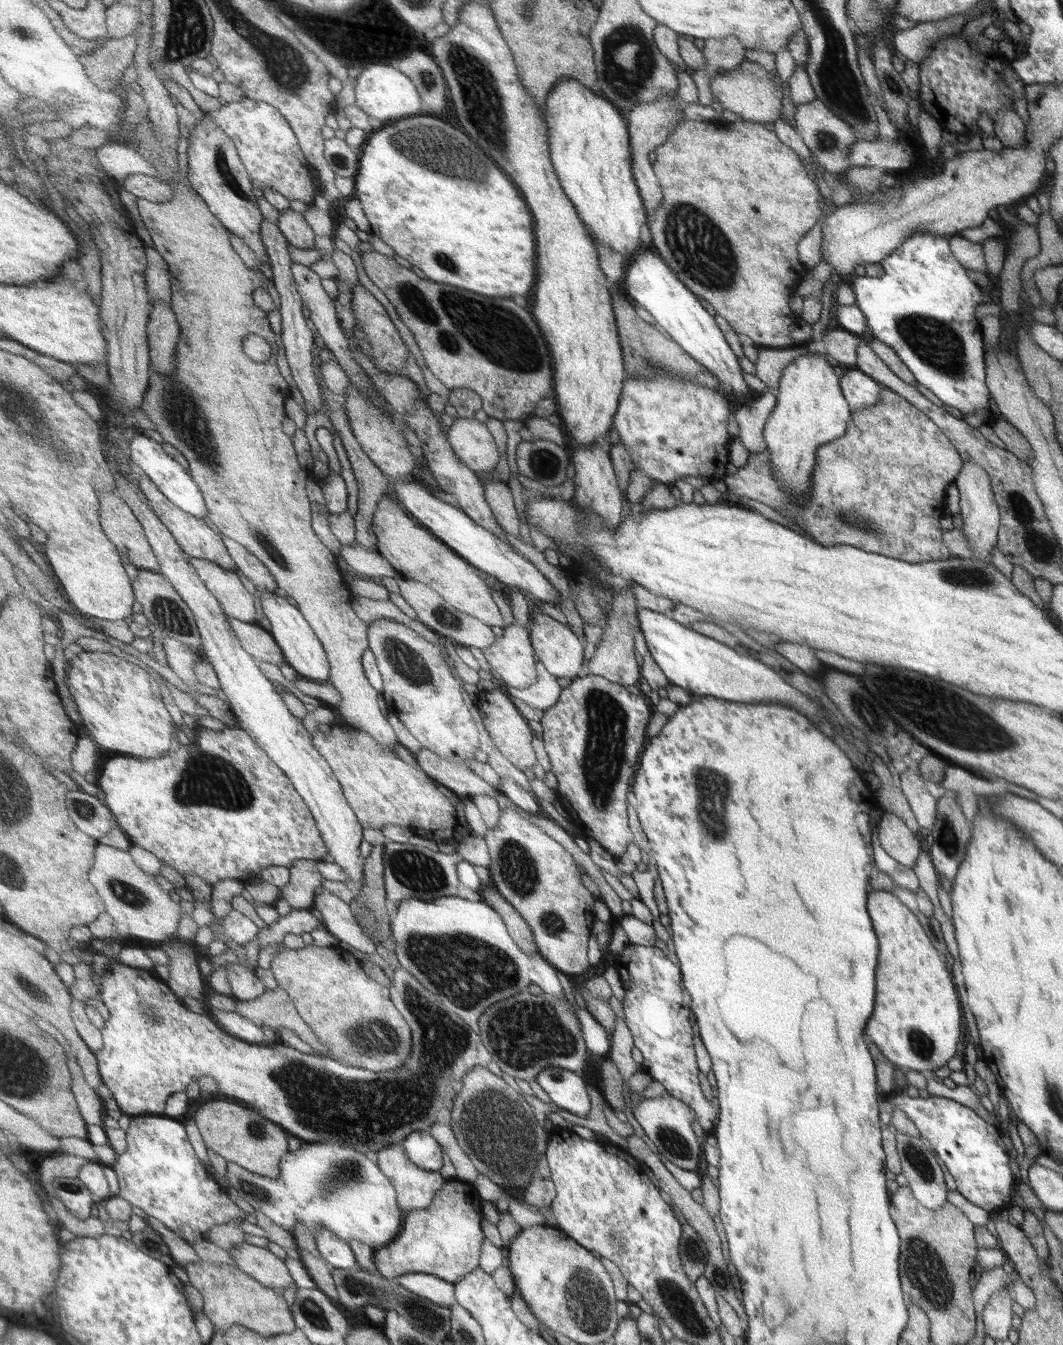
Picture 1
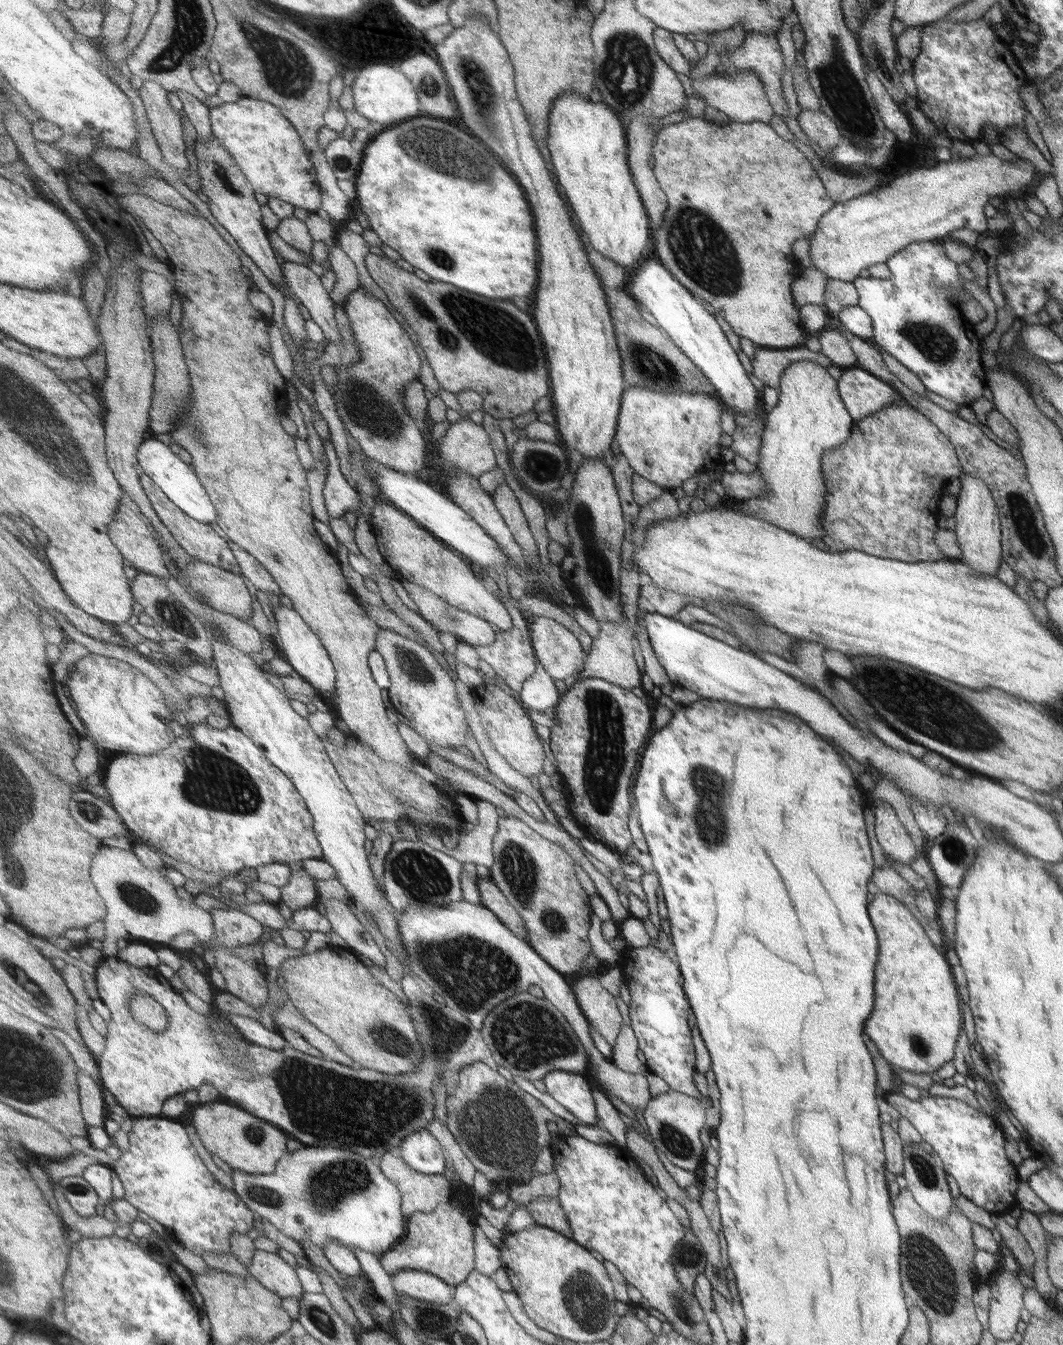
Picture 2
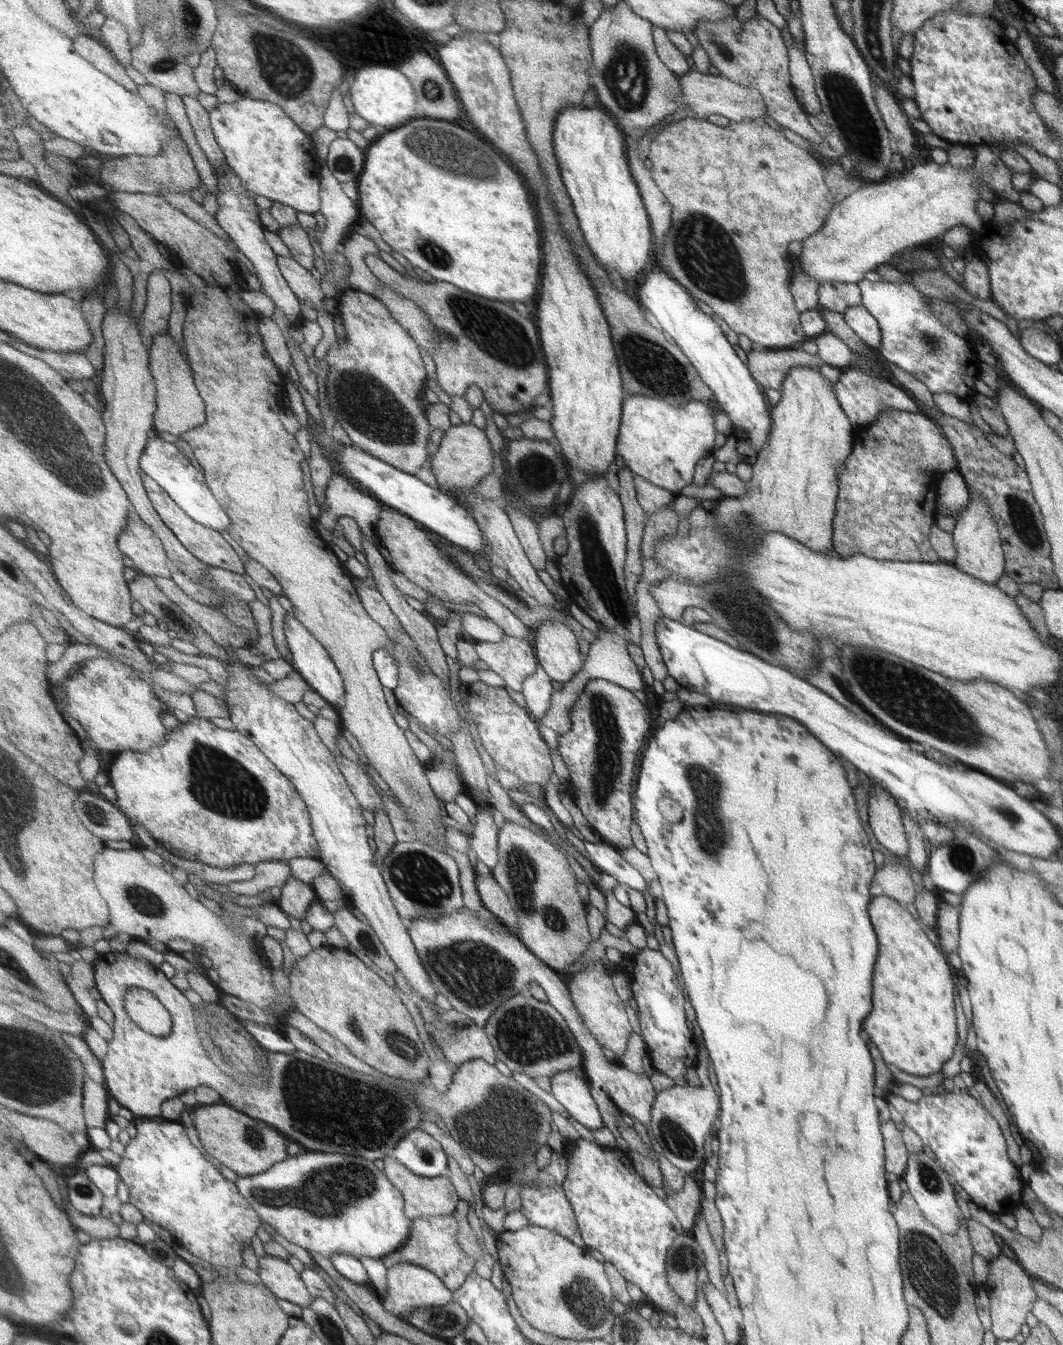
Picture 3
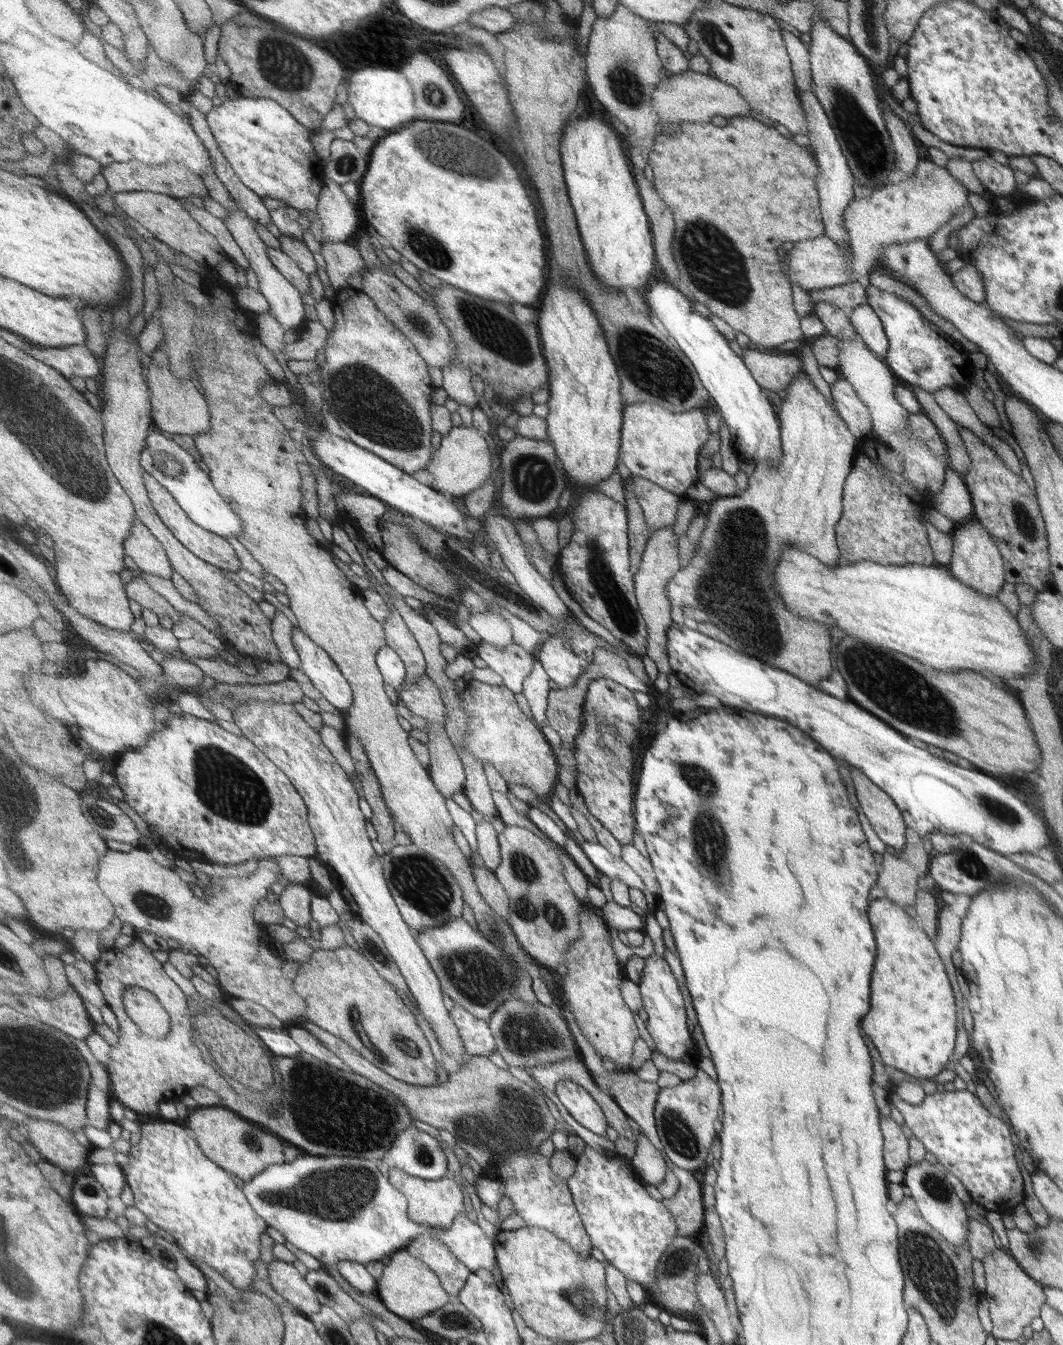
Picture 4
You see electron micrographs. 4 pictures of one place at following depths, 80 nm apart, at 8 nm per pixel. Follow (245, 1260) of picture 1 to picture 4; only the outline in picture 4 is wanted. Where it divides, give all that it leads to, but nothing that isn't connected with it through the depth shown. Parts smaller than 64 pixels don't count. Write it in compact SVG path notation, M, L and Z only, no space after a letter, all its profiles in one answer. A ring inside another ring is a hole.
M274 1259L268 1264L267 1272L272 1288L293 1307L306 1316L319 1312L321 1303L315 1290L307 1282L306 1275L299 1274L293 1263Z

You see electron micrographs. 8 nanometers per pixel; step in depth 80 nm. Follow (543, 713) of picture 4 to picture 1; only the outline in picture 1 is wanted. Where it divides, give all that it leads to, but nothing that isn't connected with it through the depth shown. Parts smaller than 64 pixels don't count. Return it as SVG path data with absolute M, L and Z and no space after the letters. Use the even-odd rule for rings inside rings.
M538 659L537 661L537 682L526 689L515 689L510 691L510 695L521 699L531 708L540 708L546 711L548 708L555 706L562 695L562 687L558 682L558 678L553 676L551 672L548 672L548 668Z

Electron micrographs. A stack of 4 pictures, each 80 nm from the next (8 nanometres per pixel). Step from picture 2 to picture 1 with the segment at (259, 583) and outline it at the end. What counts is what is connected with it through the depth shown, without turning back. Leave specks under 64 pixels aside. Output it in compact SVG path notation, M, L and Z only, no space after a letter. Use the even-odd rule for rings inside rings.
M221 533L220 536L224 538L225 545L233 561L236 561L238 570L256 587L257 592L274 592L278 588L278 583L273 574L257 556L251 554L245 546L242 546L233 538L229 538L226 534Z

